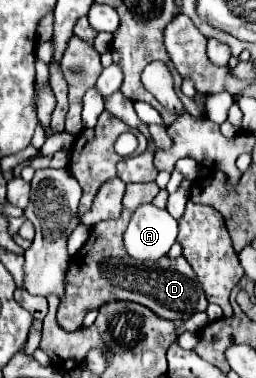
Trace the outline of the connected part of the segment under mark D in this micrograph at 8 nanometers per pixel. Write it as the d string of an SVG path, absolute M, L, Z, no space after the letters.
M156 182L128 184L120 218L98 222L96 226L90 228L90 236L86 244L78 250L78 254L72 256L70 268L66 272L66 292L62 296L62 302L58 306L58 316L56 316L58 324L64 330L78 330L88 310L96 310L110 300L138 302L168 320L176 320L176 318L188 320L196 312L206 312L208 300L192 268L174 268L174 260L170 258L158 260L156 268L146 268L146 262L132 262L120 244L122 234L134 210L142 204L152 202L158 190L160 188L156 186Z

